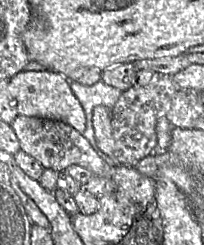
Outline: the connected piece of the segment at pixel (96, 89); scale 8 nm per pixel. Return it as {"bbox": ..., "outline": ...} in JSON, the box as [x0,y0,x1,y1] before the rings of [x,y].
{"bbox":[70,80,123,165],"outline":[[[99,80],[97,83],[86,86],[77,81],[70,81],[71,90],[81,102],[86,115],[86,128],[82,133],[85,139],[89,141],[96,153],[109,165],[119,165],[111,156],[103,152],[95,139],[93,127],[93,110],[98,105],[104,105],[112,108],[123,93],[122,90],[110,86]]]}

